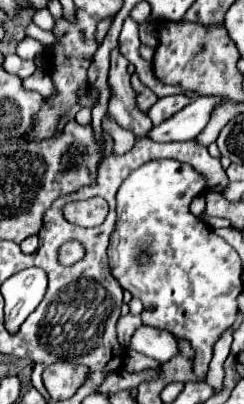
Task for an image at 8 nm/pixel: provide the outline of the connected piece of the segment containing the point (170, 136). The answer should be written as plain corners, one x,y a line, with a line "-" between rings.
201,96
183,110
179,110
177,114
173,114
171,118
167,118
167,122
153,126
147,138
153,138
155,142
179,142
179,140
197,138
197,134
207,124
207,118
211,118
211,110
215,108
215,102
227,102
227,98

